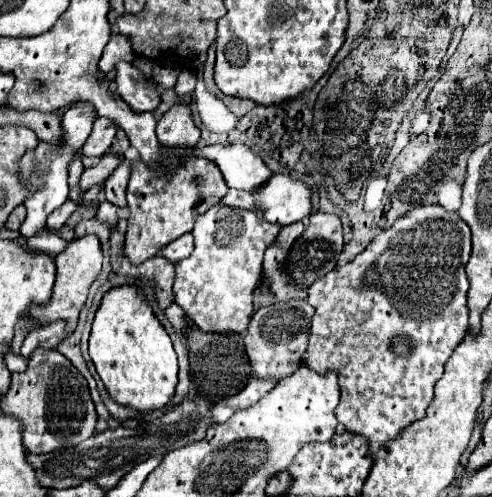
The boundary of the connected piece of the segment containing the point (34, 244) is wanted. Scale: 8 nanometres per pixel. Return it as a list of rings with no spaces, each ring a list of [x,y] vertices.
[[[43,228],[41,232],[37,232],[31,238],[25,238],[25,244],[31,252],[45,252],[45,254],[59,254],[65,248],[65,240],[59,238],[55,232],[51,232],[49,228]]]

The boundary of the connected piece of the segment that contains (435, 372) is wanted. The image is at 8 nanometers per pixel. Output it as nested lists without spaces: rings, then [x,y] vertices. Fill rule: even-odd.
[[[419,206],[411,212],[407,212],[403,218],[399,218],[389,230],[379,234],[361,254],[357,254],[349,264],[331,270],[323,278],[319,278],[309,290],[307,290],[307,302],[315,308],[315,316],[311,320],[311,336],[309,336],[309,348],[305,354],[305,360],[315,372],[327,372],[337,370],[339,372],[339,386],[341,386],[341,402],[335,410],[337,420],[345,426],[347,432],[361,434],[369,440],[369,452],[377,454],[387,442],[395,440],[395,436],[407,428],[409,424],[421,420],[425,416],[425,410],[433,398],[433,386],[443,376],[443,364],[451,356],[451,352],[459,346],[463,336],[467,334],[467,322],[469,322],[469,310],[465,304],[465,296],[469,290],[469,280],[465,276],[465,264],[471,256],[471,230],[469,226],[459,218],[457,212],[449,212],[443,206]]]

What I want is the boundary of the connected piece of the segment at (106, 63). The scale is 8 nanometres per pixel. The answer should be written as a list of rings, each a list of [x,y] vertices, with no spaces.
[[[113,34],[109,44],[105,46],[105,52],[103,52],[103,58],[99,62],[99,70],[101,74],[107,74],[119,60],[127,60],[127,62],[133,62],[135,54],[129,46],[129,40],[123,36],[123,34]]]

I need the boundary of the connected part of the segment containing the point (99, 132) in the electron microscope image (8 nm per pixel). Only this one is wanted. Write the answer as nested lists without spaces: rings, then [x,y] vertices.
[[[97,118],[93,124],[93,132],[89,134],[87,142],[79,150],[79,156],[81,158],[103,156],[109,150],[111,142],[115,138],[115,132],[117,132],[117,126],[109,118]]]

